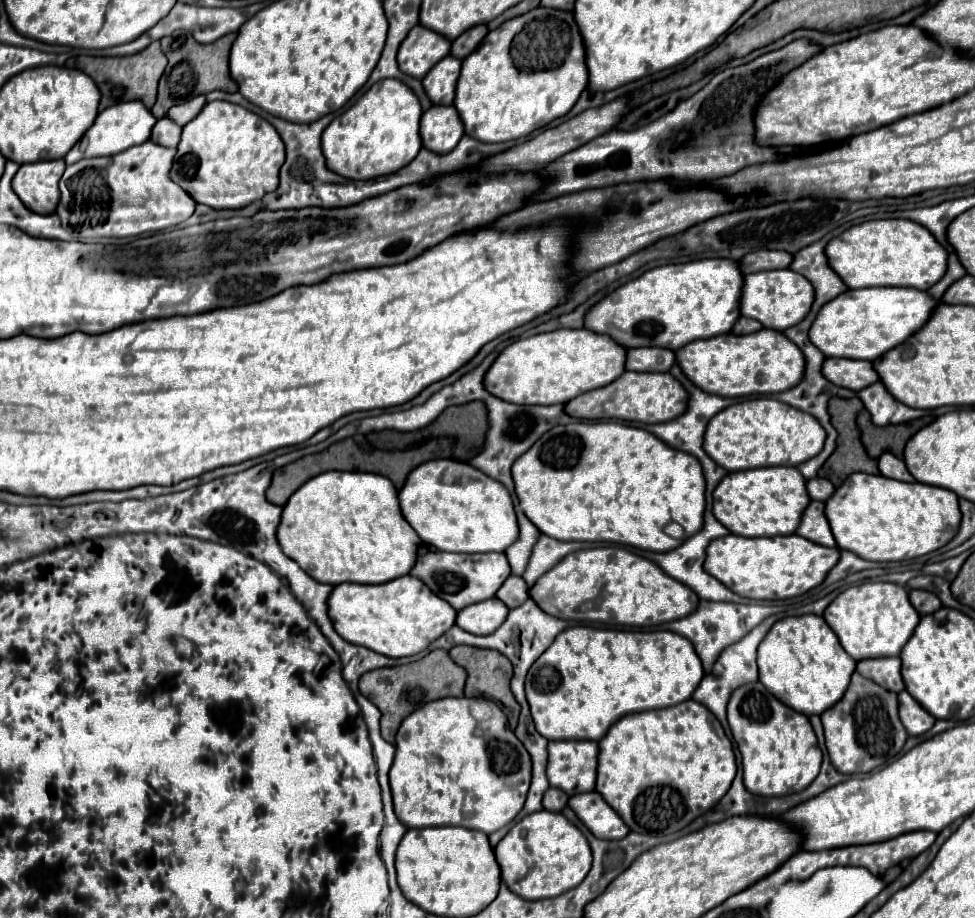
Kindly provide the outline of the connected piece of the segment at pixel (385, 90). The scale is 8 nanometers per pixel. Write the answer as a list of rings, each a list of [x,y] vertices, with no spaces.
[[[380,80],[370,86],[346,112],[336,116],[322,134],[326,166],[352,180],[372,180],[398,172],[412,162],[422,148],[420,138],[422,106],[418,96],[400,80]]]

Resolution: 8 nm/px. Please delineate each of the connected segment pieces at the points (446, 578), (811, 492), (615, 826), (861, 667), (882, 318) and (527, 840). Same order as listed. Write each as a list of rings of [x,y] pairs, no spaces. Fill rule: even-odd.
[[[436,548],[418,550],[416,564],[410,570],[410,576],[420,578],[438,598],[446,600],[454,610],[462,610],[470,604],[482,602],[474,598],[492,598],[496,590],[502,586],[504,578],[510,576],[510,566],[504,554],[488,552],[488,554],[450,554],[440,552]]]
[[[812,478],[812,480],[806,482],[806,490],[808,490],[808,496],[812,500],[822,500],[824,502],[824,500],[828,500],[832,496],[834,486],[826,478]]]
[[[596,792],[576,794],[568,800],[568,806],[586,824],[586,828],[598,838],[620,840],[630,832],[628,826],[622,822],[622,818]]]
[[[898,656],[860,660],[856,670],[860,674],[864,674],[864,678],[874,680],[876,684],[880,684],[880,686],[884,686],[892,692],[904,690],[904,682],[902,682],[902,676],[900,676],[900,658]]]
[[[916,288],[846,290],[820,308],[808,330],[808,338],[826,358],[858,358],[872,362],[890,348],[904,342],[908,334],[920,330],[936,304],[938,302],[928,298],[926,292]]]
[[[540,810],[524,816],[510,828],[496,846],[496,860],[502,870],[502,880],[514,894],[520,898],[534,896],[530,900],[544,900],[578,886],[592,866],[592,852],[584,834],[560,812]]]

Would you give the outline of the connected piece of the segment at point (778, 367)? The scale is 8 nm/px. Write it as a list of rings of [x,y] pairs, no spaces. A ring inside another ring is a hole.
[[[768,328],[746,336],[724,334],[708,340],[696,340],[682,346],[682,350],[676,350],[676,362],[694,386],[724,398],[784,392],[788,386],[794,386],[794,382],[800,382],[800,370],[804,368],[800,350],[796,350],[784,334]]]

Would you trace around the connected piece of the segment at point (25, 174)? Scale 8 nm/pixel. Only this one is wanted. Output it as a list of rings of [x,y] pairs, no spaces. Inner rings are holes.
[[[64,160],[22,164],[12,180],[12,188],[30,210],[50,214],[58,206],[58,182],[64,174],[64,168]]]

